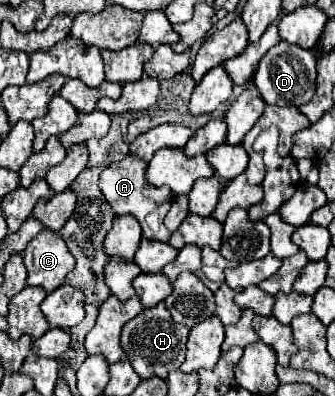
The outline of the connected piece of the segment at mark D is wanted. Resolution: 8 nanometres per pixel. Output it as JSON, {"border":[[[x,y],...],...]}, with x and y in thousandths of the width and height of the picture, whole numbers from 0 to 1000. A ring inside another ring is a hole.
{"border":[[[836,104],[824,119],[812,119],[776,149],[752,205],[758,205],[782,250],[800,265],[836,265],[836,260],[854,265],[860,260],[860,265],[896,270],[937,245],[937,230],[943,230],[943,159],[949,159],[949,144],[931,129],[901,124],[890,114],[866,114],[854,104]]]}

